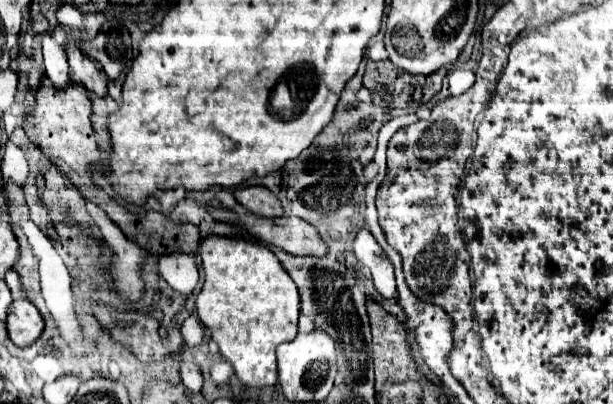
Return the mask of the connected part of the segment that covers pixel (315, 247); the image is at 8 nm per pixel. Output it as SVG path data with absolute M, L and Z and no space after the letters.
M211 210L211 216L217 218L217 220L227 220L231 224L243 226L255 236L255 240L259 240L263 244L277 246L277 248L281 248L281 250L285 250L289 254L295 254L295 256L325 256L327 254L327 244L323 242L323 238L315 230L315 226L311 226L305 220L295 218L295 216L259 218L255 214L235 214L235 212L229 212L229 210Z

